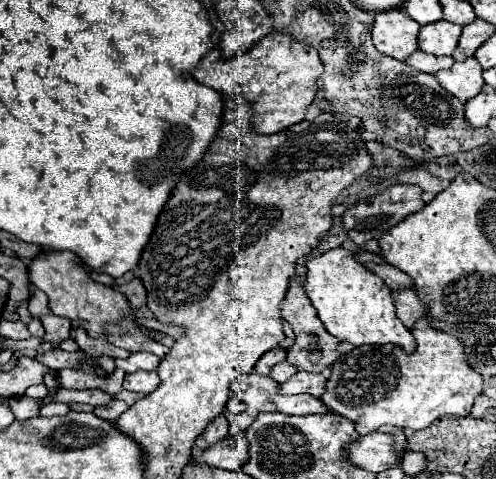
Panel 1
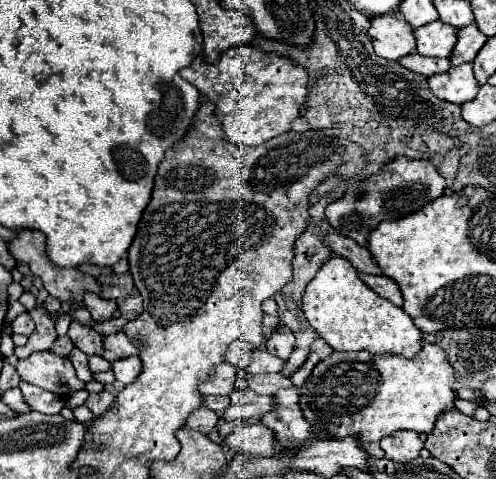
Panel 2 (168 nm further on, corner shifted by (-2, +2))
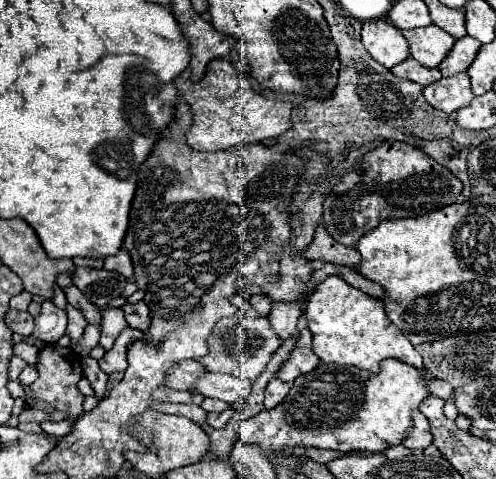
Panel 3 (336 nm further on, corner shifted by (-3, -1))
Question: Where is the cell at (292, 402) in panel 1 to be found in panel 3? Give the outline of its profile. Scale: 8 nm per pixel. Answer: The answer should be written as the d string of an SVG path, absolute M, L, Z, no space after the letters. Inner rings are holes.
M229 408L227 412L221 412L221 414L209 412L209 414L207 414L207 424L209 424L211 428L223 428L233 416L235 416L235 408Z

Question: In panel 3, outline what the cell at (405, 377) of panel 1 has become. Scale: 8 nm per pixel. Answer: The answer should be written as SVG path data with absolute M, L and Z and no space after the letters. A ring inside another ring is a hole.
M393 358L381 362L379 374L369 374L367 370L359 370L355 366L319 364L313 372L303 374L291 382L291 390L281 404L277 404L271 410L261 410L257 416L241 421L238 424L238 438L259 444L265 452L293 448L293 446L305 446L305 448L315 446L339 452L351 452L351 450L385 452L389 446L401 444L411 434L413 424L409 414L429 394L425 384L427 380L421 378L413 366Z

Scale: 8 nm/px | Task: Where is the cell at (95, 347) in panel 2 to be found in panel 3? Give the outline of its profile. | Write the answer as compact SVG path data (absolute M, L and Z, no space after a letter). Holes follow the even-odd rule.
M67 304L65 310L67 310L67 328L65 328L65 334L71 340L79 340L83 336L83 330L85 330L87 322L85 322L83 314L77 308L73 308L71 304Z

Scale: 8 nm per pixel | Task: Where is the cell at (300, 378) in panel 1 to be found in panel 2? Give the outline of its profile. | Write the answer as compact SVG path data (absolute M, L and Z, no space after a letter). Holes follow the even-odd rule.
M276 373L276 375L244 375L244 379L238 381L238 387L252 389L260 395L274 395L280 389L294 387L294 383L290 377L286 377L282 373Z

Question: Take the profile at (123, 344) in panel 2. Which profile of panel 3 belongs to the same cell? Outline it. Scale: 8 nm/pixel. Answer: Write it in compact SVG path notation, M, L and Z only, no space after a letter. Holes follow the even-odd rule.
M103 308L101 310L101 340L99 344L109 350L121 330L127 328L125 312L121 308Z

